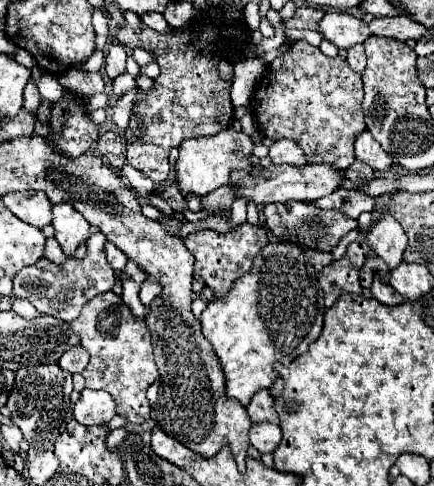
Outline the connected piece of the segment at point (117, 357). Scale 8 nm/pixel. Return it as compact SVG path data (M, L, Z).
M110 291L90 299L80 317L70 325L80 335L80 345L90 353L90 361L82 371L86 387L108 391L116 401L116 413L130 423L146 423L150 419L146 389L158 379L158 369L152 357L152 337L146 323L136 319L122 297Z

